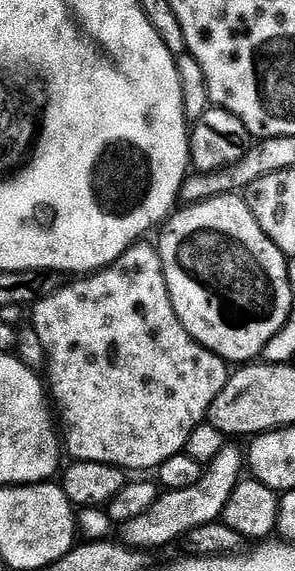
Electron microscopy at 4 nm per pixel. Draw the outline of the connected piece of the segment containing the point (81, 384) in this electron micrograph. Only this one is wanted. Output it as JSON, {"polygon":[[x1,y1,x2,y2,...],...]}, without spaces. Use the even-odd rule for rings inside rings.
{"polygon":[[149,242,134,244,108,268,102,268,100,272,86,275,84,278,74,279,77,281,67,285,66,288,65,285,58,287,56,292,37,301,31,308,33,332,37,335,37,340,41,343,46,358,49,359,47,388,51,393,52,403,59,413,59,424,63,429,63,444,68,455,70,452,74,461,86,460,87,462,114,464,115,467,124,468,130,473,145,472,148,468,156,470,163,462,167,462,167,458,182,455,187,438,191,438,191,434,199,425,206,423,213,404,227,386,231,375,230,365,213,352,208,352,198,340,191,338,191,334,187,334,183,322,179,322,179,318,175,314,175,306,171,302,171,294,167,290,161,253,154,245,152,248,151,245,145,243]]}

